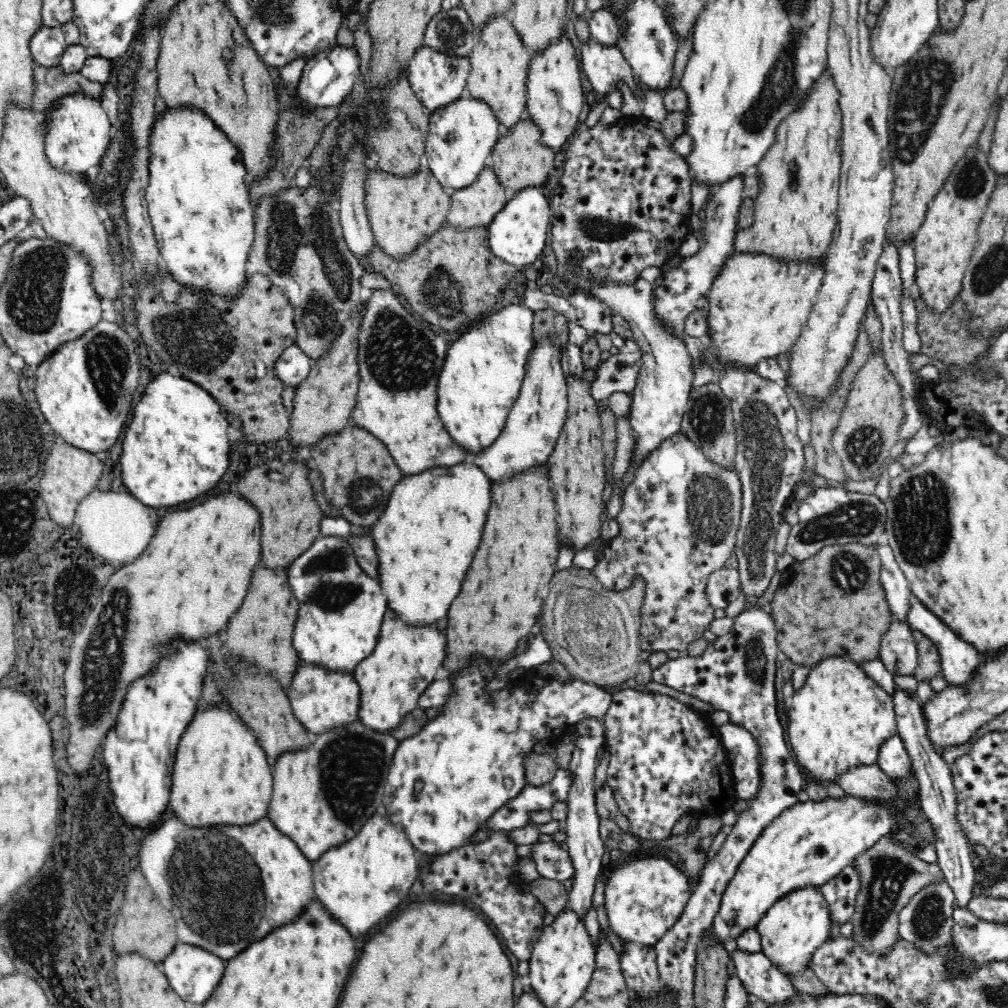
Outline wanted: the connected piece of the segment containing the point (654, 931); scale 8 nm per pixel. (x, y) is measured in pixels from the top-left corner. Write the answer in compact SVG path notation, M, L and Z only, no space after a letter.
M662 857L632 859L607 873L604 908L612 930L628 942L654 946L676 924L692 896L684 871Z

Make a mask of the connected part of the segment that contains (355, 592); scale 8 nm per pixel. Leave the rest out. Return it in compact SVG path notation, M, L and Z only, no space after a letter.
M321 535L290 564L288 582L298 598L299 609L293 632L293 645L304 662L334 672L353 673L354 668L375 648L388 602L380 590L378 578L368 576L356 562L348 538Z

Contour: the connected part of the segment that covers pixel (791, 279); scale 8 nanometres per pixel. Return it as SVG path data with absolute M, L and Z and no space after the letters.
M740 252L728 256L722 264L718 276L714 278L708 292L707 323L710 325L710 337L704 336L701 342L706 348L708 362L712 365L712 354L717 352L723 362L733 362L742 366L756 368L762 358L774 358L788 352L805 328L807 318L822 286L825 273L826 253L818 260L780 260L765 252Z

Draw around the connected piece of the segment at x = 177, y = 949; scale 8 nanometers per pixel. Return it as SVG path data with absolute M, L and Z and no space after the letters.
M178 942L160 963L160 969L169 980L169 985L183 1001L202 1004L212 996L223 977L226 965L227 961L205 948Z

